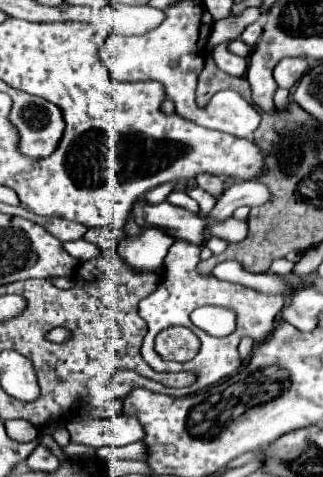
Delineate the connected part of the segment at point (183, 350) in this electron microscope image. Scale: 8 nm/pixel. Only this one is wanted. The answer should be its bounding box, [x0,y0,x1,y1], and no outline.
[160,327,200,361]

